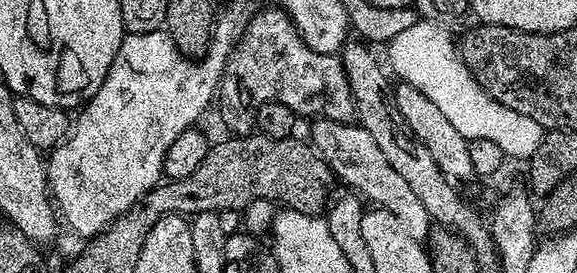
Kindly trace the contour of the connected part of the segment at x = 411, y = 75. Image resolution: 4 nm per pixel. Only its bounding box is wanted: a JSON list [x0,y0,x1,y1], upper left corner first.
[387,20,543,160]

